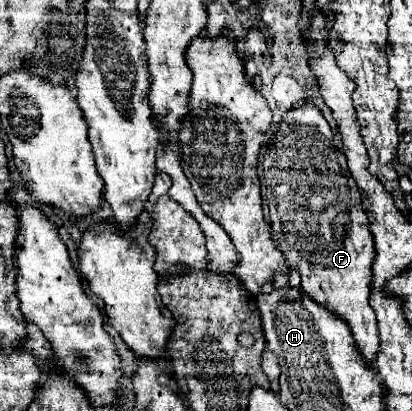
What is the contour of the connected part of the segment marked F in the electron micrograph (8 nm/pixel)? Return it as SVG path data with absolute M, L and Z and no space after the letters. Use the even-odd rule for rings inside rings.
M312 102L286 112L280 124L268 132L268 140L264 140L260 150L264 198L270 210L272 238L278 244L278 250L284 254L286 266L298 270L302 278L300 286L310 298L314 298L314 302L322 304L326 310L348 324L360 354L364 356L366 364L372 366L380 344L376 314L370 306L374 238L370 236L368 216L362 208L362 192L348 172L346 156L332 144L332 138L334 134L328 122Z

